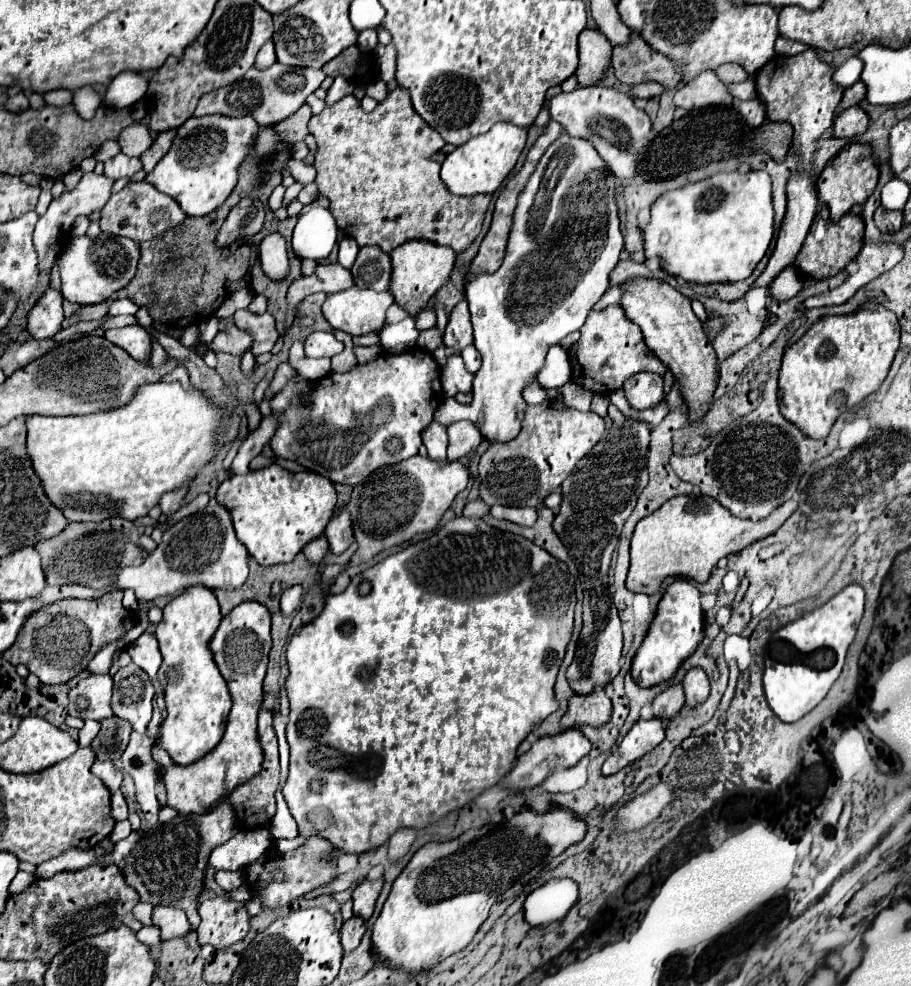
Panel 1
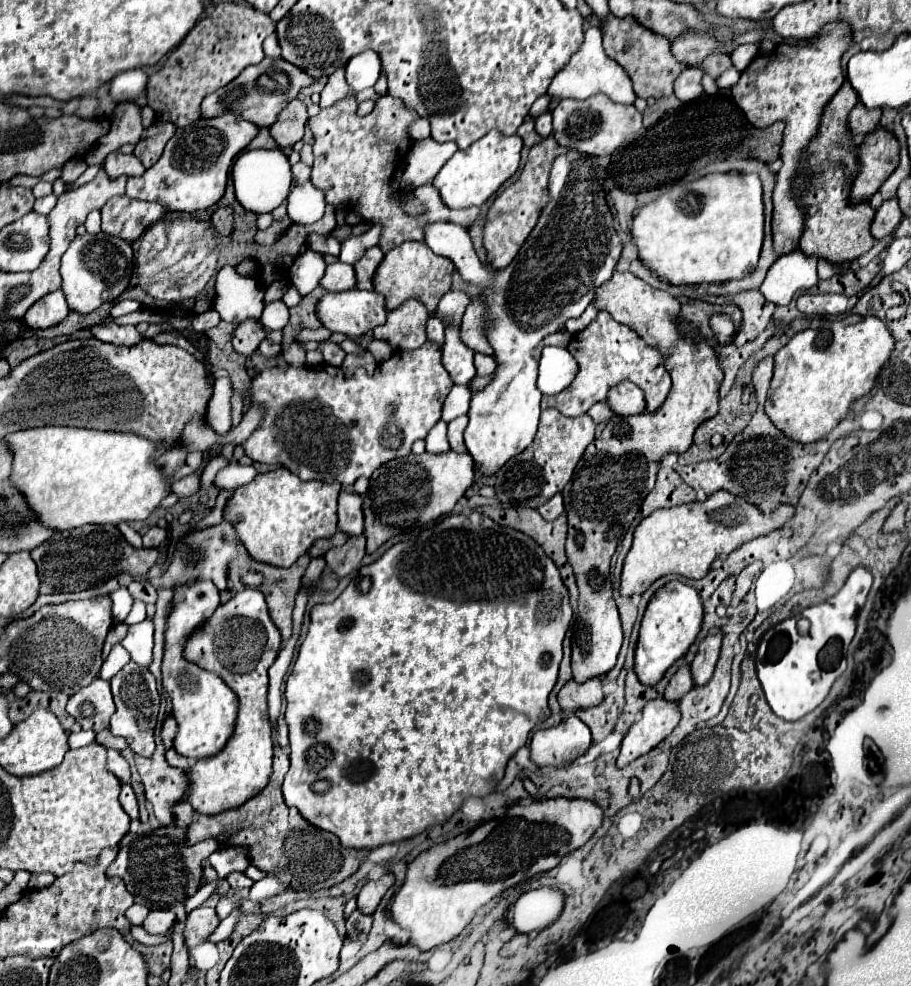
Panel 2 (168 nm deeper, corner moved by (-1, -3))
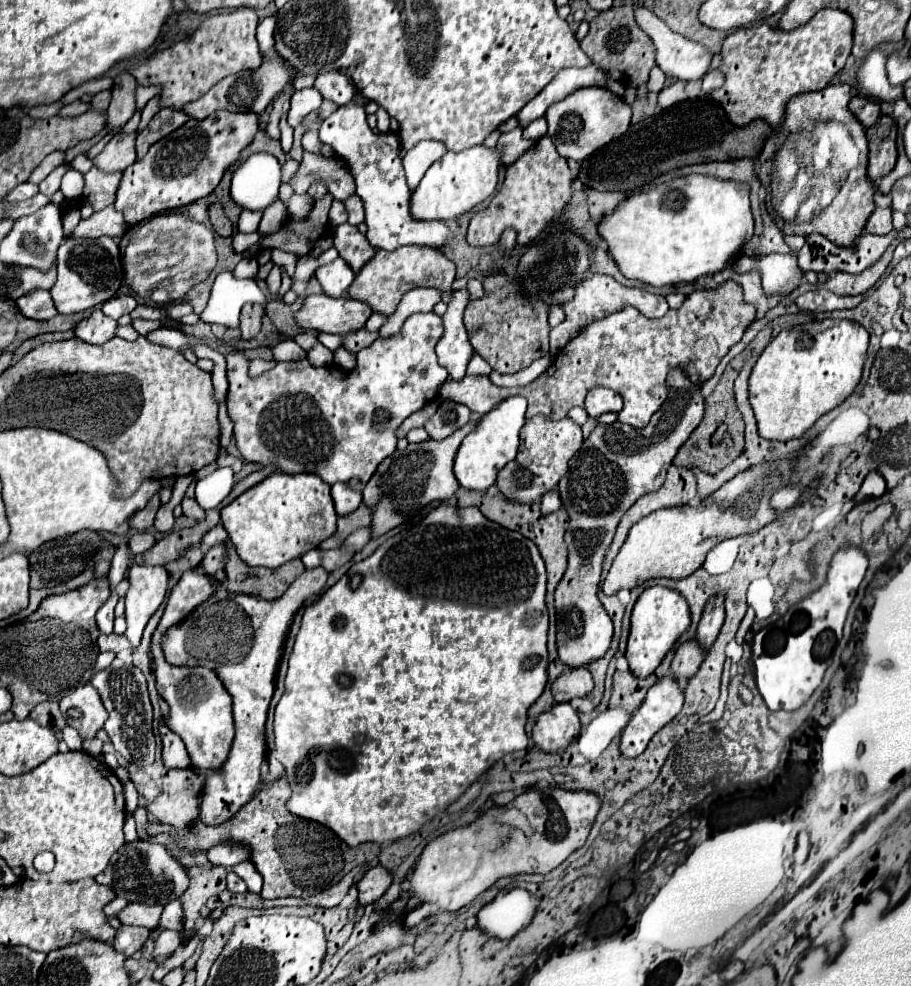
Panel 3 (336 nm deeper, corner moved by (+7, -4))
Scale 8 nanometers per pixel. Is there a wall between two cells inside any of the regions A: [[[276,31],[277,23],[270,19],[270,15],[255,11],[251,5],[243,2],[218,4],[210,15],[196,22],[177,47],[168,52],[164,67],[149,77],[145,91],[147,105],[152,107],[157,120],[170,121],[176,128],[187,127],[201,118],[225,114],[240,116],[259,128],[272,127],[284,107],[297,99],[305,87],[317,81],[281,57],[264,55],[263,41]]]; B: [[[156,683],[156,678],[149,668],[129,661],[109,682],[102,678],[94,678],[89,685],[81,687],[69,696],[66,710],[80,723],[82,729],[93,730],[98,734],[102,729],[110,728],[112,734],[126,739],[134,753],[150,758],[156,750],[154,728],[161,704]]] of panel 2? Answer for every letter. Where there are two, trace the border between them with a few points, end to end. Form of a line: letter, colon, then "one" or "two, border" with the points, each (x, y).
A: two, border (265, 56), (256, 64), (248, 65), (231, 81), (207, 95), (200, 104), (201, 117)
B: two, border (109, 682), (114, 704), (114, 711), (108, 723), (109, 727)

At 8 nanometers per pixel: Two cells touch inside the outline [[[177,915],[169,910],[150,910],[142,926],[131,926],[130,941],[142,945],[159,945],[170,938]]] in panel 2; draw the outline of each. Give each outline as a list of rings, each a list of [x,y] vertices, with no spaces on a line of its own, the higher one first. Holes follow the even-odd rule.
[[[150,910],[142,927],[149,935],[167,936],[172,933],[173,925],[177,924],[177,915],[169,910]]]
[[[131,926],[130,941],[142,943],[142,945],[159,945],[170,938],[170,935],[159,936],[159,935],[149,935],[147,931],[142,926]]]

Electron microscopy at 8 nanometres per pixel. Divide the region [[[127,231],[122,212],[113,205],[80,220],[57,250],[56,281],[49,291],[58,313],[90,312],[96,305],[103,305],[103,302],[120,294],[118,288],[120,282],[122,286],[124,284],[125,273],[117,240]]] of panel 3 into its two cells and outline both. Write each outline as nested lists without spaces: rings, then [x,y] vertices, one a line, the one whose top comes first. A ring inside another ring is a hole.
[[[112,205],[100,211],[94,211],[89,218],[80,220],[80,223],[69,234],[69,238],[96,239],[108,236],[118,240],[127,231],[122,212],[118,212]]]
[[[108,236],[96,239],[65,239],[57,250],[56,281],[50,288],[50,295],[56,310],[62,315],[90,312],[96,305],[103,305],[110,298],[120,294],[125,273],[117,240]]]

